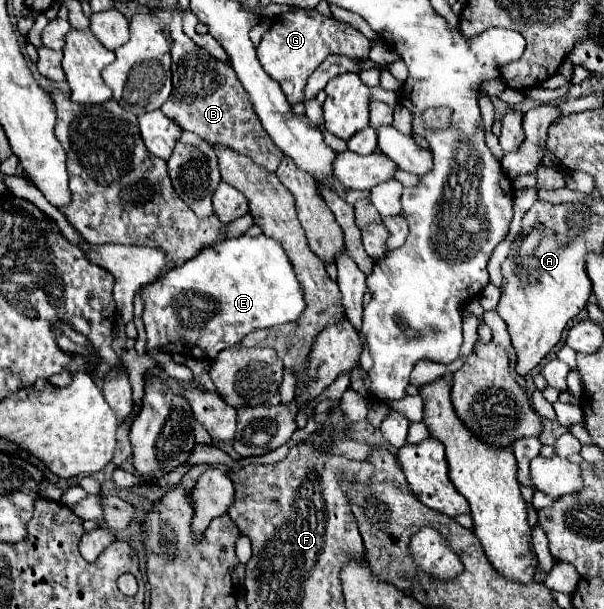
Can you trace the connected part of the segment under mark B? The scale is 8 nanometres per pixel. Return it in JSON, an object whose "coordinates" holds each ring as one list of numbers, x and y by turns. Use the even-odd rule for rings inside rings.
{"coordinates":[[179,18,171,22,171,38,173,38,173,92,171,98,161,106,161,112,177,122,183,130,197,132,211,144,221,144,231,148,251,160,255,164,275,172,283,152,273,144,269,134,261,128,257,114,253,112,251,100,241,86,237,74,233,72,231,64,215,60,205,48,197,46,189,36,183,34,179,26]]}

